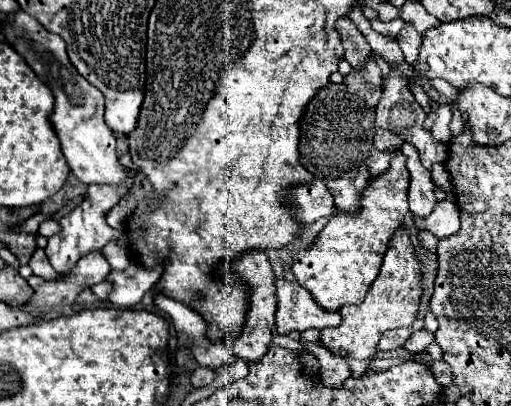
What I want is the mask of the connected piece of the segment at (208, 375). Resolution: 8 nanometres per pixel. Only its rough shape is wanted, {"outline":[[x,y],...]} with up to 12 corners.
{"outline":[[201,367],[191,373],[193,387],[205,387],[215,379],[213,369]]}

